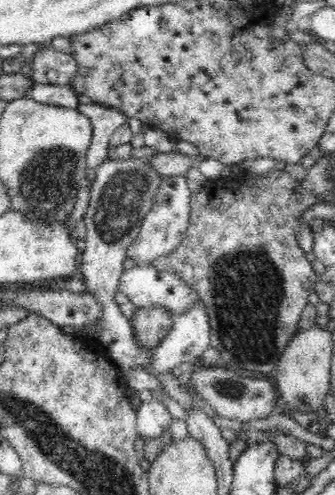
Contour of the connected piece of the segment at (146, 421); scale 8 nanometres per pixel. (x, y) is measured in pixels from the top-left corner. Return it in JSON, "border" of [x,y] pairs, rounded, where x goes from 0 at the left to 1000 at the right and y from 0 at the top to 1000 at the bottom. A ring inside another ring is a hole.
{"border":[[[442,800],[412,806],[406,865],[412,879],[430,889],[466,885],[504,869],[510,846],[504,828],[475,808]]]}

